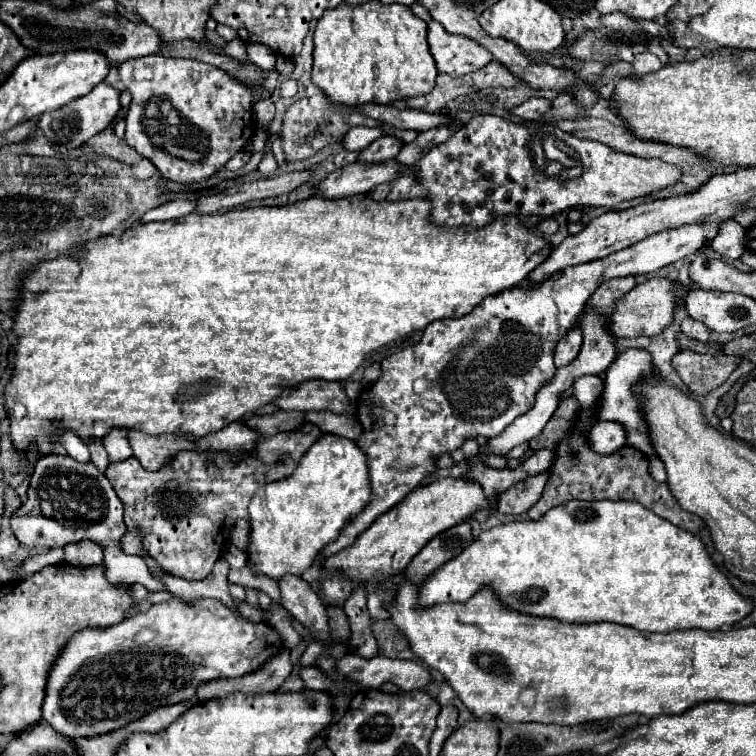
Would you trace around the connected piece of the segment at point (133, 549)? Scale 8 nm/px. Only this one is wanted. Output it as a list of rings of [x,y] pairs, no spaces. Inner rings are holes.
[[[127,531],[127,535],[121,539],[121,547],[123,547],[123,551],[127,551],[127,553],[143,555],[141,539],[139,539],[139,535],[135,535],[135,533],[129,533],[129,531]]]

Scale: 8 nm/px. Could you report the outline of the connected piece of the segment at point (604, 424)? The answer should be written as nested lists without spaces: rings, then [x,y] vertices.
[[[595,421],[593,429],[589,431],[589,441],[595,451],[609,455],[621,449],[627,443],[627,437],[625,437],[623,425],[615,421]]]

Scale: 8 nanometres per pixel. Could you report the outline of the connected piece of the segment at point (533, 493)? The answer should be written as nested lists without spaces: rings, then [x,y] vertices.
[[[545,471],[537,477],[529,477],[517,485],[509,487],[507,491],[503,491],[499,495],[497,511],[507,513],[507,515],[519,515],[519,513],[529,511],[529,507],[535,505],[537,499],[541,497],[541,491],[543,491],[547,479],[549,479],[549,471]]]

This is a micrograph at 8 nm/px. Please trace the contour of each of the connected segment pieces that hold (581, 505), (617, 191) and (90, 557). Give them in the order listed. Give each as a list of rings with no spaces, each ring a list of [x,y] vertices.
[[[569,501],[565,505],[553,507],[539,521],[515,521],[515,523],[505,523],[505,525],[493,527],[489,531],[483,531],[465,551],[461,551],[455,559],[451,559],[449,563],[445,563],[443,567],[439,567],[427,579],[427,583],[421,587],[419,603],[423,603],[423,607],[435,605],[435,603],[463,603],[481,585],[493,587],[495,593],[509,607],[513,607],[517,611],[523,611],[523,613],[557,617],[557,619],[567,621],[567,623],[613,621],[613,623],[619,623],[619,625],[629,625],[629,627],[635,627],[639,631],[651,631],[651,633],[667,633],[667,631],[675,631],[675,629],[693,629],[693,627],[701,627],[701,629],[721,629],[723,625],[735,625],[737,621],[745,619],[751,613],[751,609],[753,609],[753,601],[747,599],[747,597],[743,597],[741,593],[737,593],[733,589],[731,581],[719,571],[719,567],[715,565],[715,561],[711,559],[711,555],[707,553],[705,543],[701,541],[699,535],[693,535],[689,531],[683,531],[681,527],[675,527],[673,523],[667,523],[665,519],[659,519],[659,515],[655,515],[649,509],[645,509],[637,501],[591,501],[591,503],[589,501]]]
[[[499,115],[471,117],[451,139],[431,147],[431,151],[427,151],[427,155],[423,155],[419,163],[413,165],[415,181],[425,191],[429,191],[425,199],[431,201],[431,223],[443,229],[479,229],[507,215],[551,217],[571,207],[615,207],[621,201],[645,197],[653,191],[659,191],[675,183],[679,175],[681,173],[677,165],[669,165],[659,159],[643,159],[619,153],[603,143],[567,135],[565,131],[553,125],[525,127]]]
[[[79,541],[75,545],[65,545],[63,551],[65,551],[65,563],[71,563],[71,565],[85,567],[85,565],[101,563],[101,559],[103,559],[101,547],[91,541]]]

